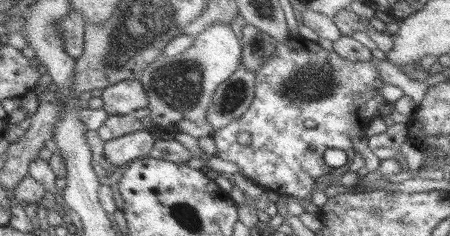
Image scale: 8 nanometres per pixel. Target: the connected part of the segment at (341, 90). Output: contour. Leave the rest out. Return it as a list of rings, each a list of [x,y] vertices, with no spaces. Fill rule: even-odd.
[[[303,37],[289,38],[285,43],[275,42],[275,53],[256,73],[254,99],[245,114],[211,134],[217,146],[216,156],[235,164],[238,172],[271,196],[285,195],[301,199],[307,212],[317,214],[319,206],[309,199],[316,186],[315,180],[330,174],[332,170],[324,162],[324,152],[329,148],[344,151],[349,161],[346,168],[349,167],[355,157],[351,140],[355,135],[365,133],[375,118],[377,105],[384,101],[379,92],[383,84],[373,60],[349,62],[335,52],[324,50],[316,41]],[[240,132],[249,132],[253,136],[249,146],[239,144],[237,134]]]

